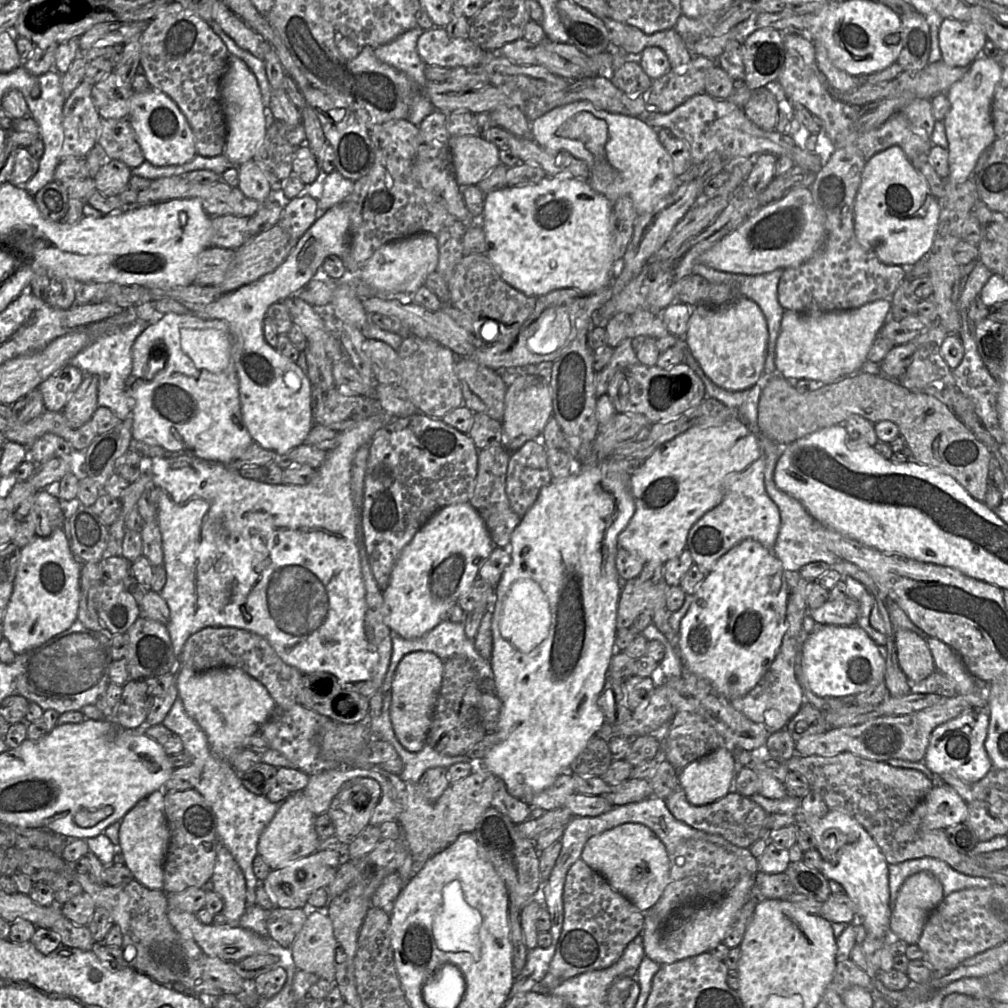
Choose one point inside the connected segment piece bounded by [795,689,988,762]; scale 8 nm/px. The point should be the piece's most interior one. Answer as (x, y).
(906, 737)

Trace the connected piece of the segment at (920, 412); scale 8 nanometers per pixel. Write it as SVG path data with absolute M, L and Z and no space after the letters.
M860 371L834 383L826 384L816 391L804 394L799 393L794 383L778 373L772 377L762 391L757 426L764 437L775 443L788 445L817 430L838 425L854 414L860 415L874 424L884 420L894 422L904 437L906 445L910 448L914 461L951 475L974 499L984 502L991 460L989 447L980 441L970 428L937 397L924 392L911 391L881 373Z

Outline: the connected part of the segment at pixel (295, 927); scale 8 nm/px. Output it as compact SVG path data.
M275 907L269 910L266 920L268 936L283 948L290 949L301 931L308 914L308 909Z

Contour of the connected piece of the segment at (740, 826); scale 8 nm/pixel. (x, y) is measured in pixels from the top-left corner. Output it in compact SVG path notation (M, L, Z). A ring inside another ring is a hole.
M678 783L665 802L677 820L692 828L719 835L741 848L748 848L756 840L767 839L769 835L770 830L766 827L766 819L769 814L760 805L737 792L729 792L723 798L710 804L695 806L688 802L683 788Z

